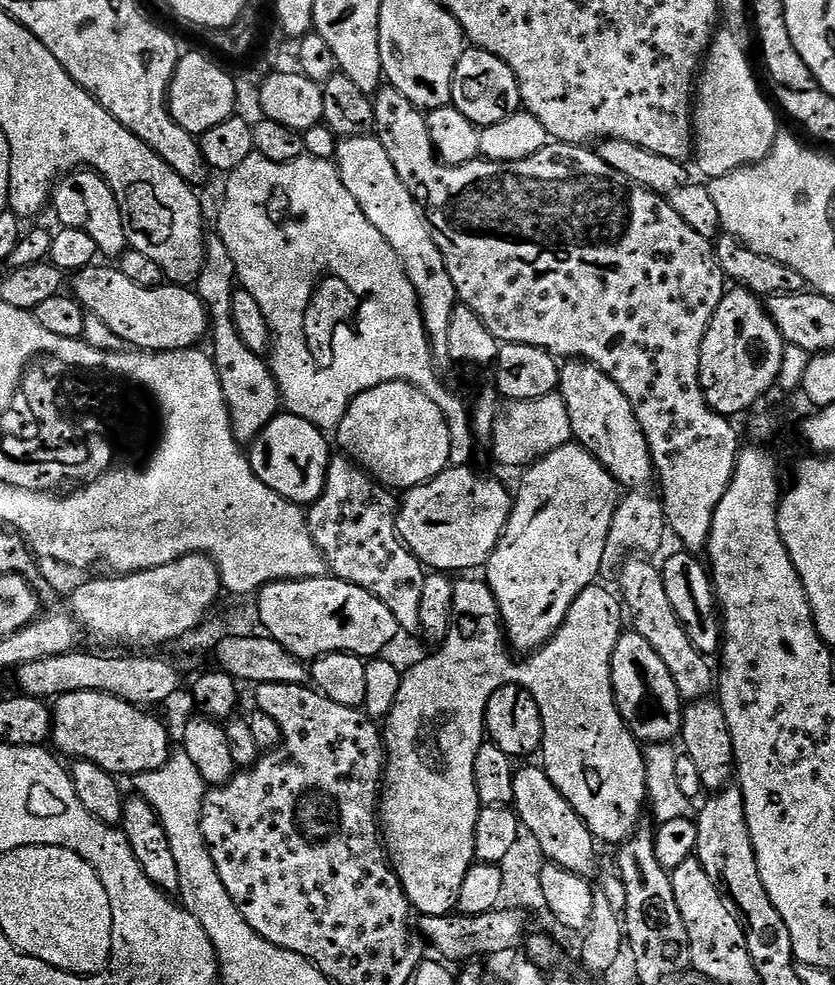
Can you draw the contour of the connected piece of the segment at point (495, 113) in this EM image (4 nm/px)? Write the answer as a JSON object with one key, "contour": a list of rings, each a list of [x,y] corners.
{"contour":[[[475,46],[465,47],[464,53],[458,58],[458,66],[452,79],[452,102],[470,122],[483,130],[510,118],[521,111],[520,87],[516,81],[514,70],[502,62],[494,54]]]}

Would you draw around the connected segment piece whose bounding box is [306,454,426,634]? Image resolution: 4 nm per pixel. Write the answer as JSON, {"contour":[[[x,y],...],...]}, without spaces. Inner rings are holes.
{"contour":[[[333,455],[329,459],[324,492],[307,509],[306,519],[310,538],[314,538],[318,550],[324,556],[327,571],[335,579],[345,580],[354,586],[362,586],[362,590],[374,594],[374,598],[378,598],[382,606],[390,609],[390,614],[400,623],[405,633],[407,631],[414,632],[414,634],[419,633],[419,610],[421,609],[426,569],[420,563],[420,559],[404,545],[400,532],[396,529],[397,497],[392,497],[388,493],[391,491],[369,476],[357,461],[347,455],[339,455]]]}

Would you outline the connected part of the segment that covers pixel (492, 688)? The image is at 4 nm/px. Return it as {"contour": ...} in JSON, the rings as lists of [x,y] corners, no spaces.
{"contour":[[[472,578],[457,579],[453,586],[453,610],[452,620],[449,622],[449,632],[442,643],[434,651],[428,654],[424,661],[415,661],[413,668],[409,672],[405,671],[400,678],[400,689],[398,698],[394,702],[392,712],[386,717],[386,725],[382,732],[384,741],[384,751],[386,753],[386,763],[382,777],[382,795],[378,801],[378,820],[382,825],[382,840],[386,845],[389,861],[392,869],[396,872],[396,877],[400,880],[402,890],[406,890],[406,898],[411,904],[414,902],[414,892],[416,892],[416,880],[420,874],[420,904],[415,909],[420,916],[447,916],[457,907],[460,891],[462,890],[462,878],[471,870],[476,860],[474,850],[474,826],[478,822],[478,814],[481,810],[481,803],[476,799],[476,787],[474,786],[474,758],[478,750],[486,742],[486,729],[484,727],[484,712],[488,709],[488,699],[493,696],[498,688],[507,684],[516,684],[520,688],[525,688],[538,702],[538,710],[542,714],[544,723],[544,743],[542,745],[542,767],[544,773],[549,776],[551,782],[561,792],[562,797],[581,816],[582,822],[591,830],[597,841],[605,840],[608,844],[619,846],[636,831],[641,823],[640,815],[645,815],[646,801],[648,799],[648,787],[646,786],[646,766],[644,765],[644,754],[641,745],[635,736],[624,724],[624,719],[620,717],[620,711],[614,698],[612,689],[612,659],[614,658],[614,646],[618,642],[622,629],[626,624],[626,612],[622,607],[622,600],[615,591],[601,586],[593,586],[582,590],[578,598],[570,606],[562,626],[556,631],[556,635],[547,644],[536,649],[535,652],[525,655],[516,661],[513,649],[510,647],[505,635],[504,626],[500,623],[500,611],[498,602],[494,594],[488,589],[487,583],[483,579],[468,580]]]}

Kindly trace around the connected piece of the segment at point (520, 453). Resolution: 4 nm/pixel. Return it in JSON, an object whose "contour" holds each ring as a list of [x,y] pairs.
{"contour":[[[553,394],[544,396],[541,400],[507,401],[496,413],[490,447],[492,456],[498,463],[505,464],[508,468],[523,469],[537,458],[545,456],[547,452],[558,450],[573,443],[573,440],[570,414],[564,397]]]}

